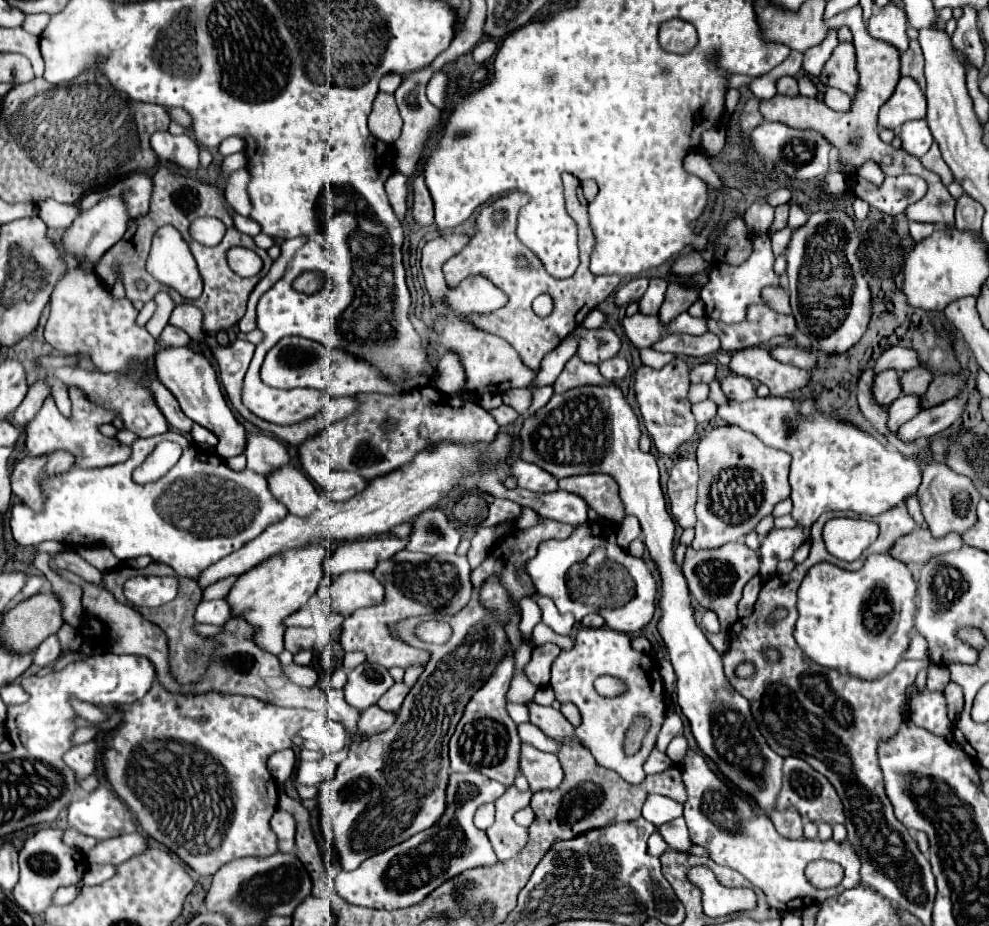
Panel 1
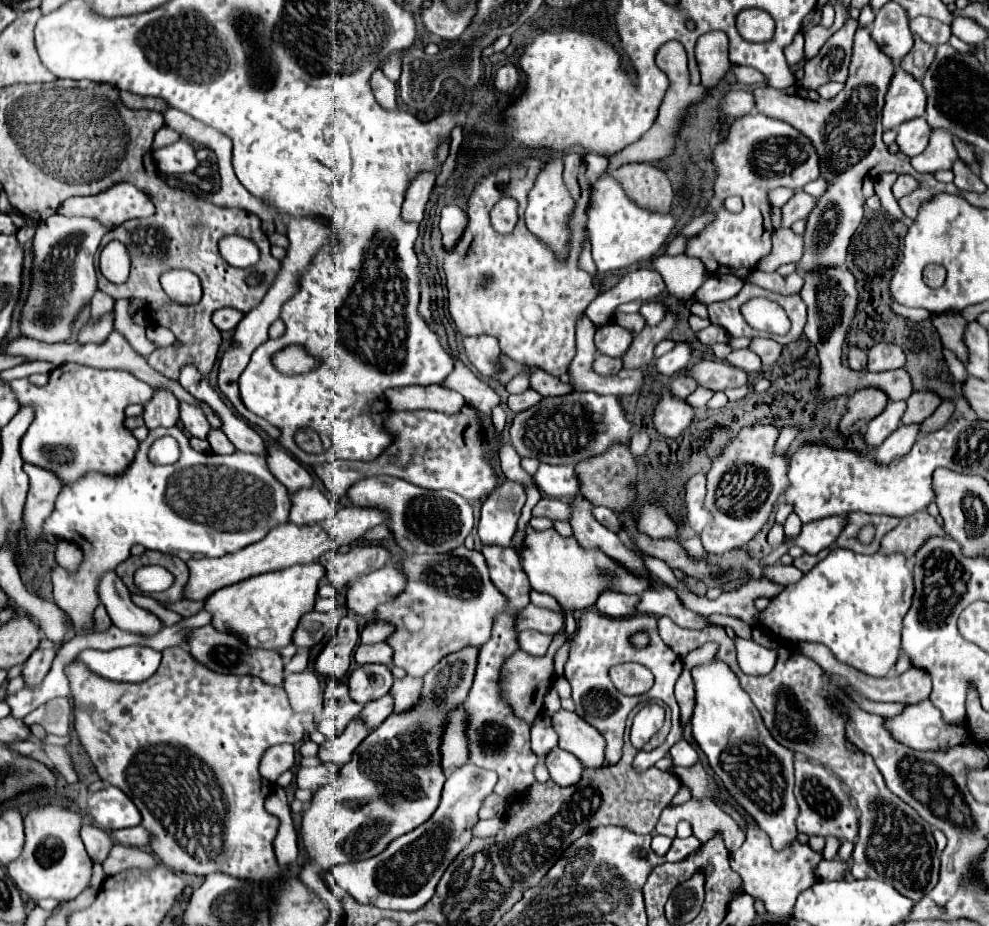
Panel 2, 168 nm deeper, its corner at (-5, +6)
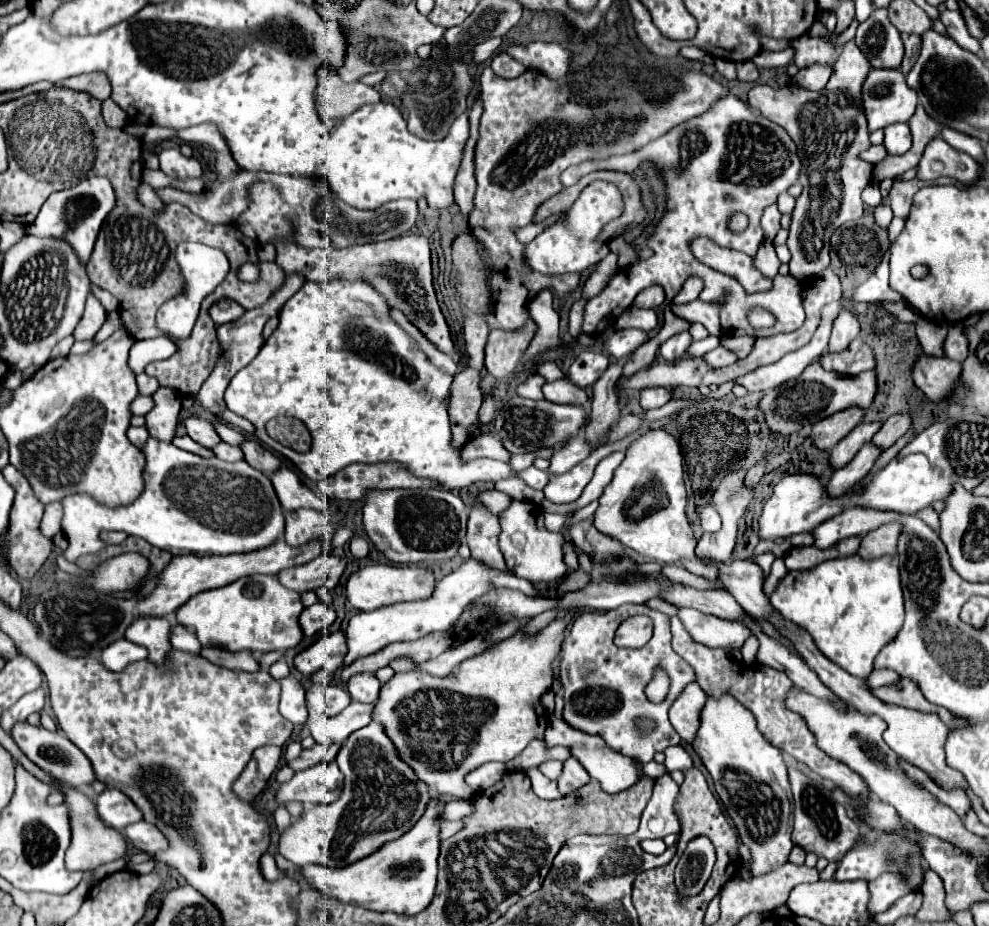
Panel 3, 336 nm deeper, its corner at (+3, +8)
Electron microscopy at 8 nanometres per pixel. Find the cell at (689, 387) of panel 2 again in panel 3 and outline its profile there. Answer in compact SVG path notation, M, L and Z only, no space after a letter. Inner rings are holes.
M654 387L654 389L644 389L642 391L640 405L642 405L642 409L654 409L654 407L662 407L670 399L672 399L672 393L668 389Z

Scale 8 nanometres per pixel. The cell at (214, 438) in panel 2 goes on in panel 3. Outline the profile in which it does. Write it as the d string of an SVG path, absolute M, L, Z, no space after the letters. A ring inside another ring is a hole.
M218 443L216 447L212 447L214 455L218 459L224 459L224 461L240 461L242 459L242 451L240 447L234 447L234 445L228 445L228 443Z

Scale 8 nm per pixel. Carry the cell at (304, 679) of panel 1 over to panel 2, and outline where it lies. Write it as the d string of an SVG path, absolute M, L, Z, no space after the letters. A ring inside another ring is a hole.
M300 671L292 673L284 679L284 689L288 693L290 705L296 713L308 713L312 703L316 701L318 695L318 677L314 671Z

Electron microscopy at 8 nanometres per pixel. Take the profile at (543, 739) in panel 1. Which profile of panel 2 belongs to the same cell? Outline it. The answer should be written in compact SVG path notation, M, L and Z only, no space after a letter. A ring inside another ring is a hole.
M540 715L532 725L532 749L540 759L546 759L546 755L558 745L558 735L554 733L550 725L548 715Z

